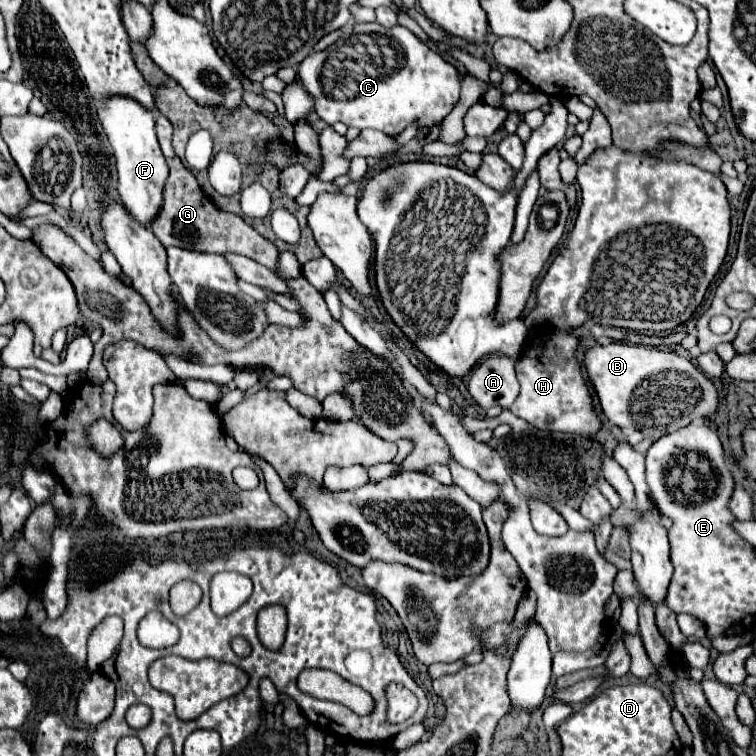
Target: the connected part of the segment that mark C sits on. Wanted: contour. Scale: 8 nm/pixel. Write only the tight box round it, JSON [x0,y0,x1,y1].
[299,23,463,135]

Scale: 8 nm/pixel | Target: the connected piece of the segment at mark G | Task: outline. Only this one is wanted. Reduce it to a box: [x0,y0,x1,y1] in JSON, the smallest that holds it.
[151,115,277,269]

